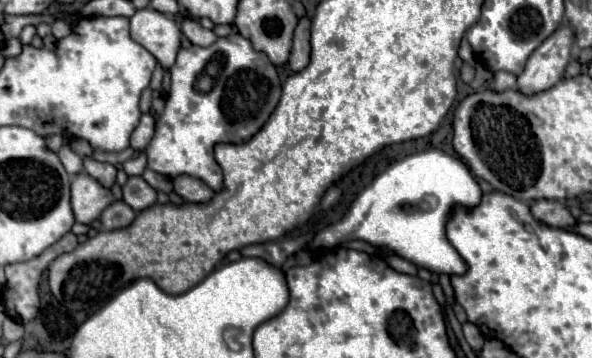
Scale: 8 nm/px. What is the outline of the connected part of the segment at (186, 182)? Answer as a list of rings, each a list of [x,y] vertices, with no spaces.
[[[178,176],[172,182],[174,182],[176,194],[180,194],[186,202],[206,204],[214,196],[214,190],[210,190],[202,180],[196,180],[196,178],[190,178],[190,176]]]

